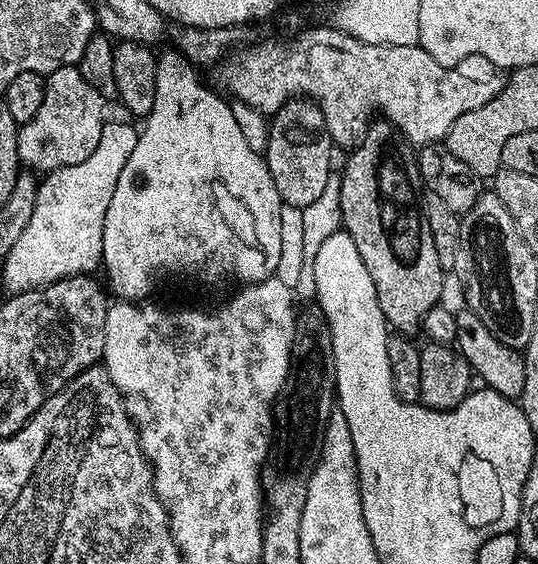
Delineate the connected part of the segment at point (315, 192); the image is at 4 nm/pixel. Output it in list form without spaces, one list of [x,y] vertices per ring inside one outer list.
[[[307,98],[287,100],[271,117],[268,149],[262,155],[274,178],[274,186],[281,201],[290,207],[312,210],[325,199],[326,182],[334,175],[332,168],[332,135],[320,107]]]

